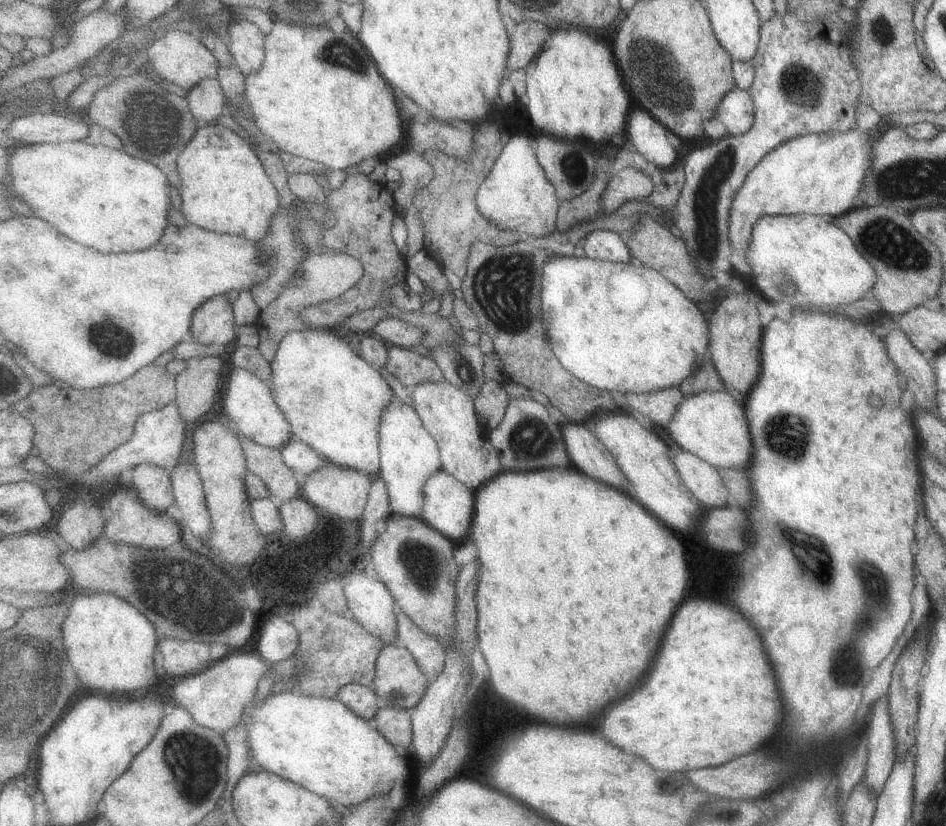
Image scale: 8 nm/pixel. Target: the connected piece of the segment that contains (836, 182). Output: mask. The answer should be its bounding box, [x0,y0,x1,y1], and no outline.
[729,132,877,250]

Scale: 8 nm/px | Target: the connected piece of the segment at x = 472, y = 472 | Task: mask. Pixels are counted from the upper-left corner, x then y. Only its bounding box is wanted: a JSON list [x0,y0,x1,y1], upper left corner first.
[409,380,503,490]

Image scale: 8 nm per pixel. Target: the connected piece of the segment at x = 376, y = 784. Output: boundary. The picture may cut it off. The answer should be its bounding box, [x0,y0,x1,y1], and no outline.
[243,692,411,810]

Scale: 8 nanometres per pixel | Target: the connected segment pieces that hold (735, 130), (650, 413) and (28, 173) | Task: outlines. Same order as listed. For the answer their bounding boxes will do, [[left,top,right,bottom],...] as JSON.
[[713,88,755,136],[625,386,683,428],[9,114,171,254]]

